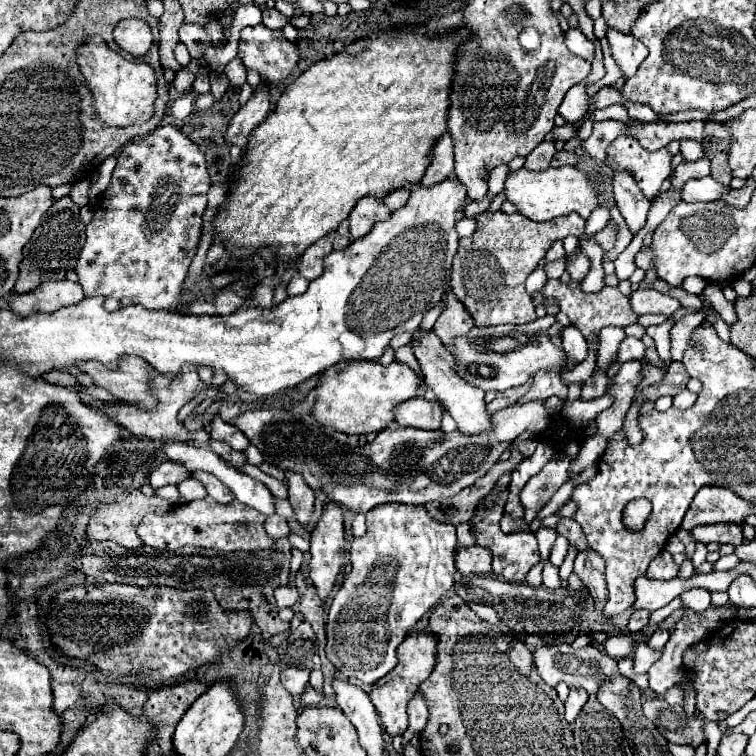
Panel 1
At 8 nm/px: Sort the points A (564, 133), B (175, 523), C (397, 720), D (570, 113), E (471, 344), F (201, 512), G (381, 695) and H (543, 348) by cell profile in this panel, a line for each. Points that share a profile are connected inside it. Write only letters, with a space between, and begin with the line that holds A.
A
B F
C G
D
E H

